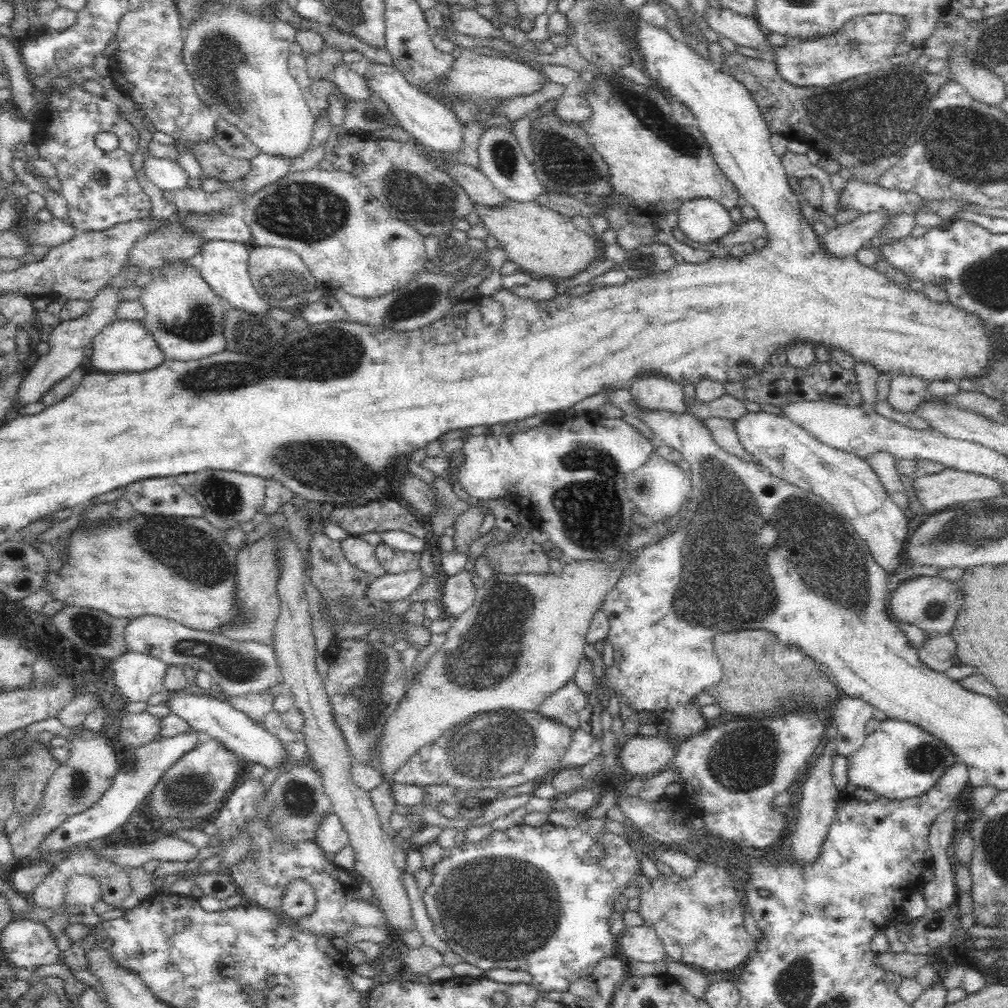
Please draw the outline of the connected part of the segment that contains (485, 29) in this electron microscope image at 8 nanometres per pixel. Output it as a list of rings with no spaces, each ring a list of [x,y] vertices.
[[[453,9],[450,14],[455,33],[480,41],[502,41],[503,34],[499,26],[470,9]]]

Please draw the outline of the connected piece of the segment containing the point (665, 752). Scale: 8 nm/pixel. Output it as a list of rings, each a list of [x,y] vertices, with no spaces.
[[[634,734],[619,746],[616,762],[630,776],[638,778],[650,776],[662,770],[676,746],[678,743],[672,743],[660,734],[652,736]]]

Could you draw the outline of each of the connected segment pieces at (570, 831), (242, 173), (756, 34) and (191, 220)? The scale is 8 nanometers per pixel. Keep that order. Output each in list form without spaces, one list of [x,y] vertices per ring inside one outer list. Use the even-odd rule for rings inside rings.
[[[606,817],[585,818],[576,827],[566,828],[550,822],[540,826],[528,826],[526,823],[514,825],[505,830],[494,830],[486,838],[473,843],[464,841],[460,846],[452,850],[452,855],[440,860],[429,872],[432,883],[430,889],[423,895],[423,901],[427,907],[428,917],[434,923],[436,936],[440,937],[448,947],[458,956],[461,956],[465,964],[473,967],[473,970],[490,970],[492,968],[509,968],[510,970],[524,970],[533,976],[531,984],[541,993],[565,992],[570,984],[580,978],[586,978],[593,970],[594,965],[602,957],[612,955],[616,946],[616,937],[610,932],[610,919],[616,900],[622,892],[629,888],[630,880],[634,876],[640,875],[640,865],[638,865],[639,852],[632,850],[628,842],[621,836],[609,832],[605,827]],[[592,843],[602,843],[606,845],[605,860],[594,863],[588,859],[588,848]]]
[[[213,142],[198,144],[194,148],[186,148],[199,160],[201,173],[198,178],[189,178],[186,188],[199,188],[208,178],[224,183],[239,183],[251,170],[250,160],[242,160],[228,156]]]
[[[708,8],[706,14],[702,14],[710,29],[733,41],[737,46],[754,48],[761,58],[773,60],[778,58],[777,47],[770,44],[767,32],[757,24],[757,19],[750,20],[738,16],[734,12],[722,8]]]
[[[228,214],[228,216],[178,215],[188,229],[196,229],[202,237],[208,240],[227,240],[241,242],[245,245],[252,243],[252,229],[243,217]]]

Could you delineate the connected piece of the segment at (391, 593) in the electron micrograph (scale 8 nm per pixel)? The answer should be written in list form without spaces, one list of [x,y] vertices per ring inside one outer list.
[[[419,567],[408,572],[387,573],[382,578],[376,578],[369,585],[366,595],[386,603],[399,601],[418,590],[418,587],[423,584],[424,578],[426,578],[426,574]]]

